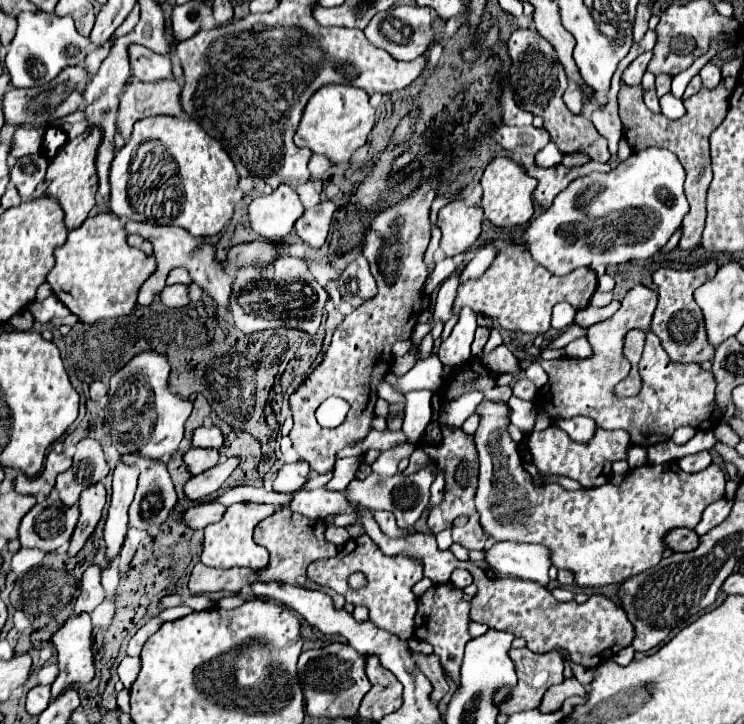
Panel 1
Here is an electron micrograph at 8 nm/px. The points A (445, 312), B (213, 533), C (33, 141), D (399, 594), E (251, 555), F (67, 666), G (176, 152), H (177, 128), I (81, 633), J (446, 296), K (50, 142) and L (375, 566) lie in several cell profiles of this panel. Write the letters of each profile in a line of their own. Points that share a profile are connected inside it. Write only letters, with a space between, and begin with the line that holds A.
A J
B E
C
D L
F I
G H
K

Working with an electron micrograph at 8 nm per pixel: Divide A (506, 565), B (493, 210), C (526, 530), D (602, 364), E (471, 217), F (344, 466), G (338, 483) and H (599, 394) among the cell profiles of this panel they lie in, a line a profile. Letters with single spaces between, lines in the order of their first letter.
A
B
C
D H
E
F G

